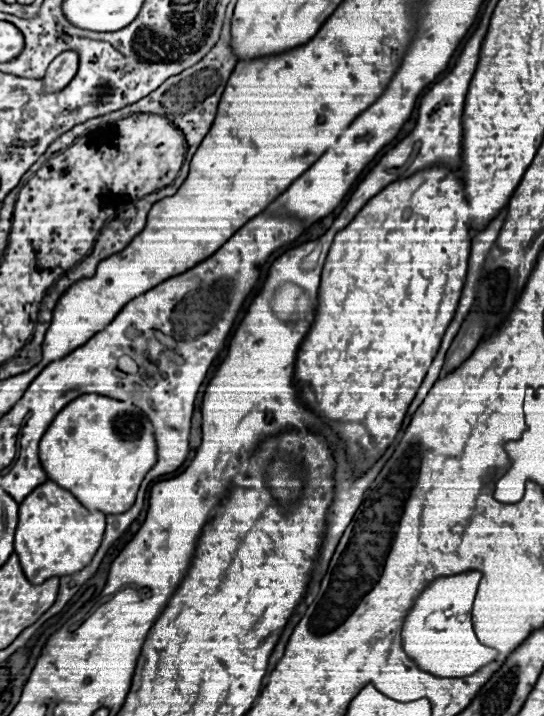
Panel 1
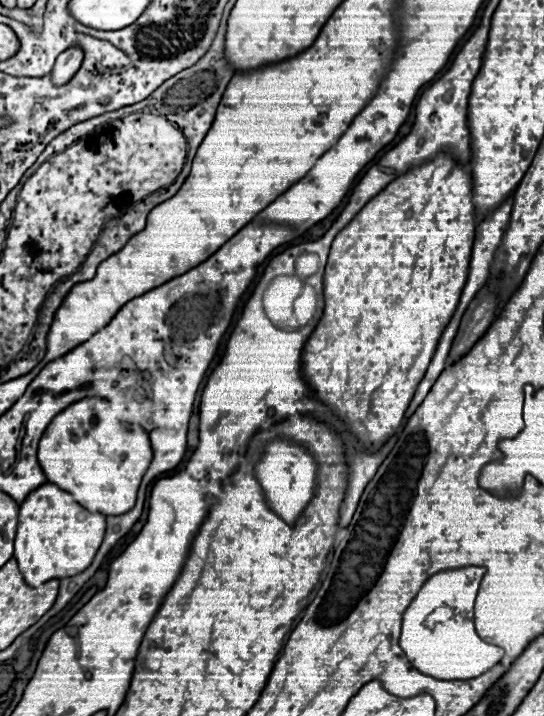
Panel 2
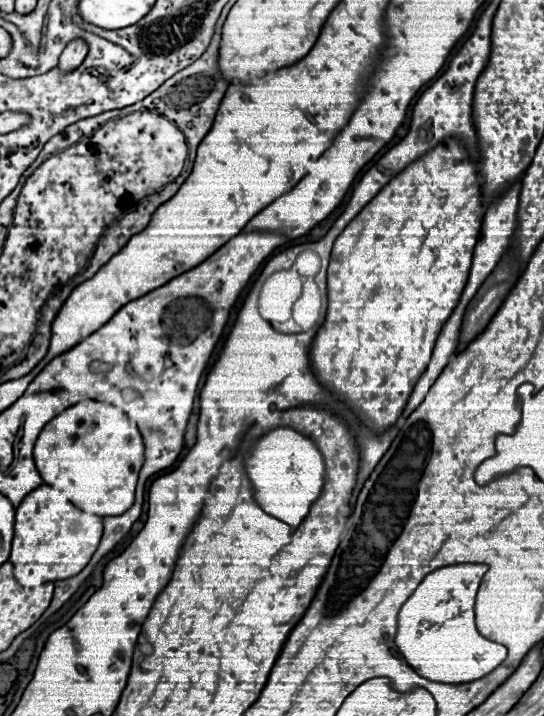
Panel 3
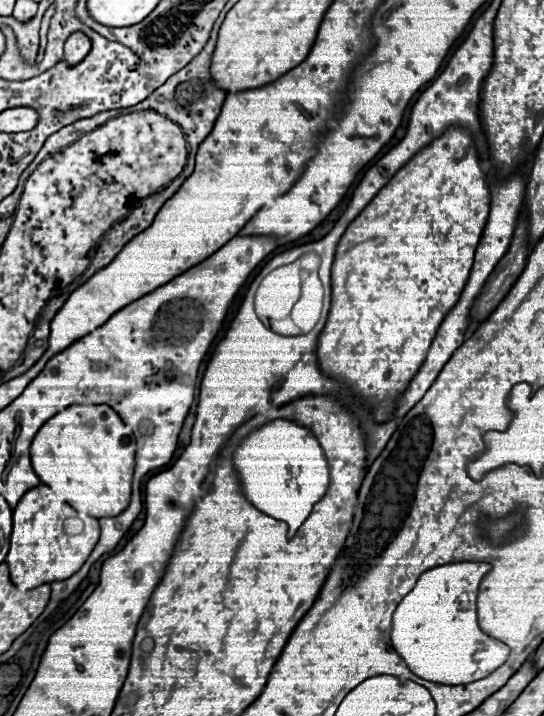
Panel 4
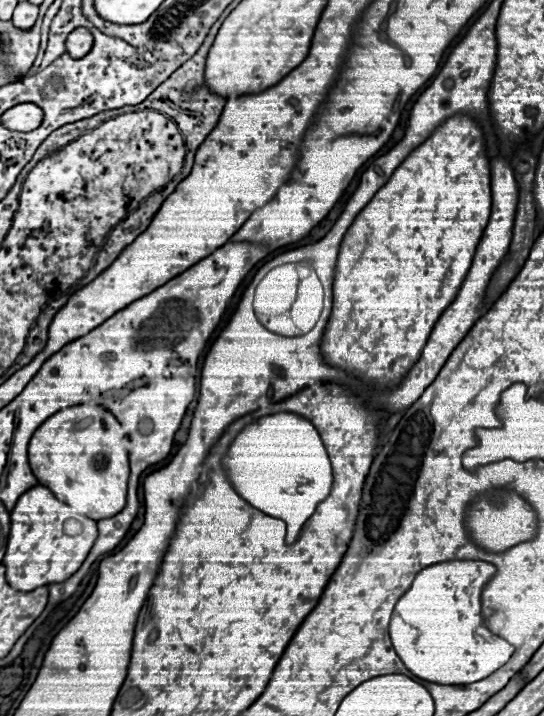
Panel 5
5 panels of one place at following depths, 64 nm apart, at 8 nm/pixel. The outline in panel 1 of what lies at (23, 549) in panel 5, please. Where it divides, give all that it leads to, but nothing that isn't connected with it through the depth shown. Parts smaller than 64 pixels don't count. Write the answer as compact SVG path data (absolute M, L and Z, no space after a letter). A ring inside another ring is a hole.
M46 480L36 486L20 504L20 522L14 538L14 552L20 558L22 570L32 584L40 584L52 576L80 572L90 564L104 536L106 520L98 510L86 510L68 490Z

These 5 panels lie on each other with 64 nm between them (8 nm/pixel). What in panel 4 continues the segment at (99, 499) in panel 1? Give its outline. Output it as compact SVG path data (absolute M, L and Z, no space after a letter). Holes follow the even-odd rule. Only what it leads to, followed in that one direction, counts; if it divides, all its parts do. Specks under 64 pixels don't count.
M76 404L52 416L30 446L34 472L42 484L62 494L78 514L112 518L130 504L136 468L136 438L108 404Z

